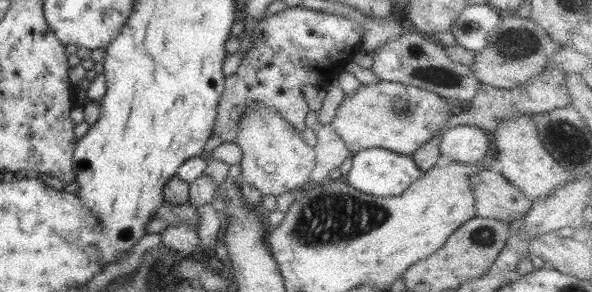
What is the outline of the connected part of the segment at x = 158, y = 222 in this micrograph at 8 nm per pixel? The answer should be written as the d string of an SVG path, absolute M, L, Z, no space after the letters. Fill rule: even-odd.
M165 202L158 207L158 210L151 216L146 227L146 233L161 233L168 227L185 222L197 226L199 216L197 210L191 203L175 205Z

